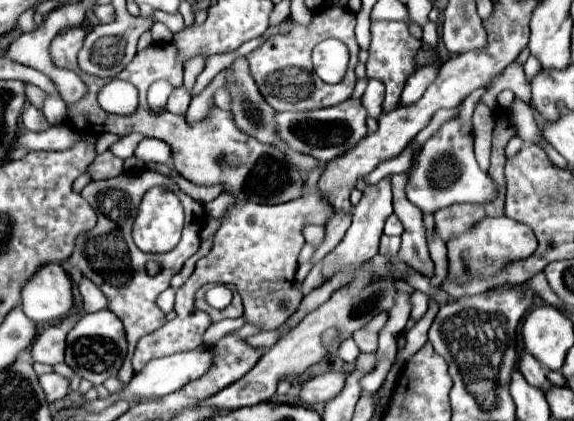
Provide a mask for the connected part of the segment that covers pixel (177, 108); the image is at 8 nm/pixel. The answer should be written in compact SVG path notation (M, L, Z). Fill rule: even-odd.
M181 86L181 88L177 88L177 90L173 92L173 96L169 98L167 108L151 109L151 112L153 114L173 112L173 114L181 114L181 116L183 116L183 114L187 112L187 108L189 108L189 102L191 102L191 94Z

